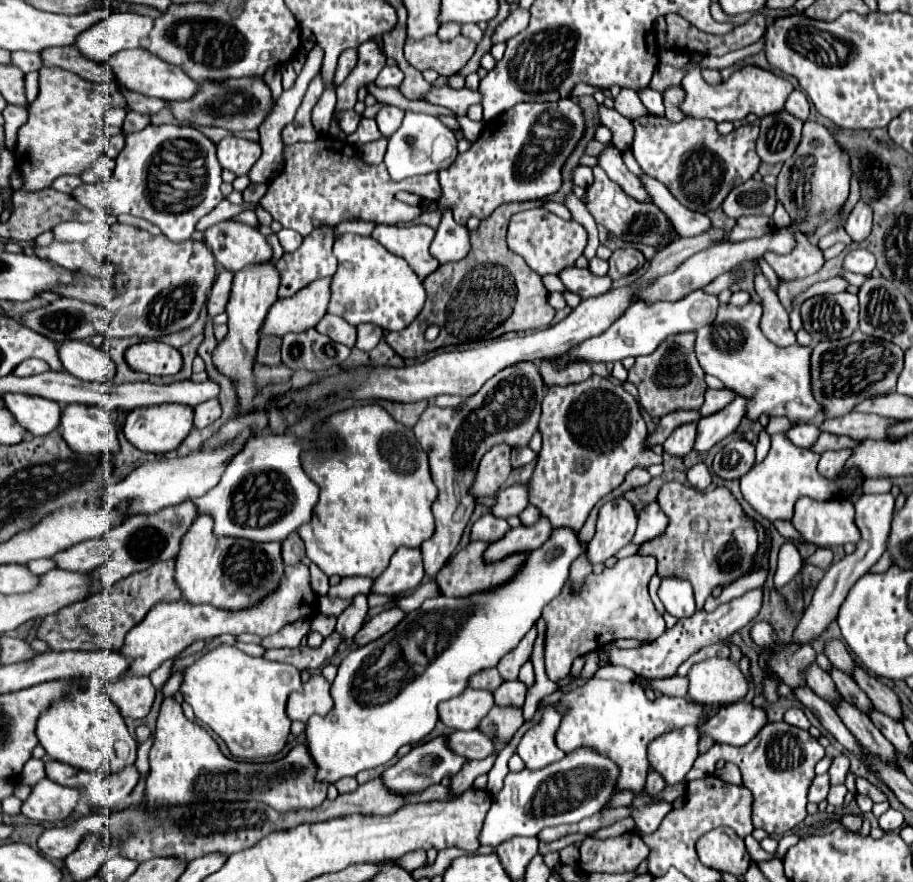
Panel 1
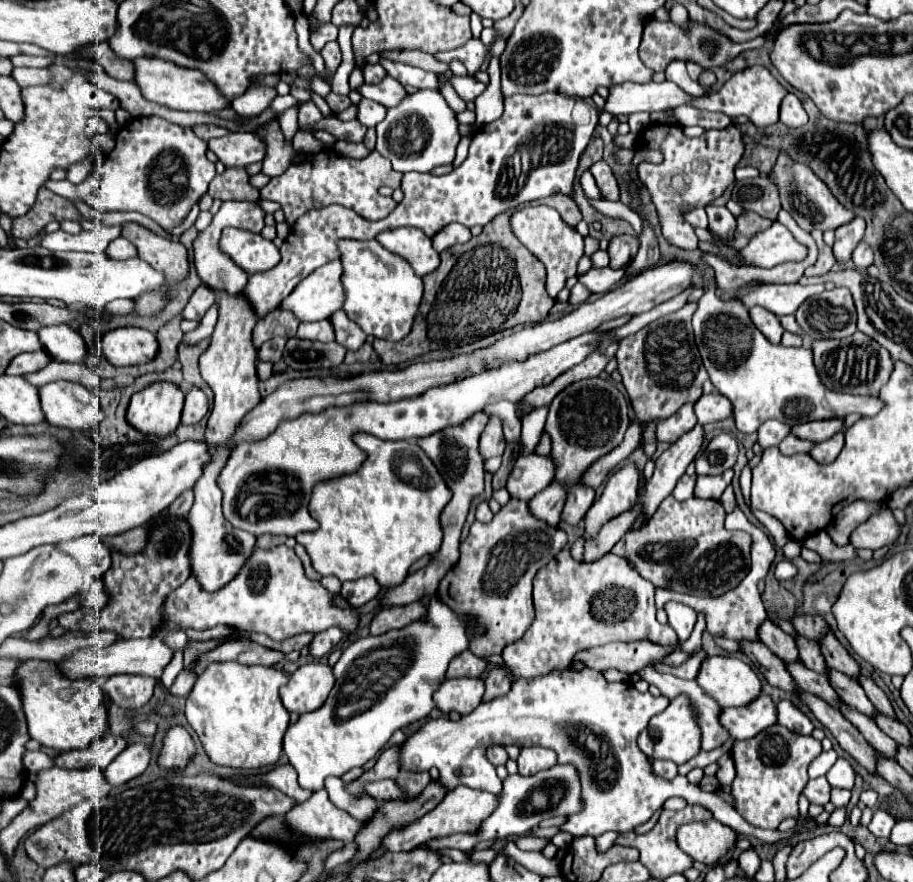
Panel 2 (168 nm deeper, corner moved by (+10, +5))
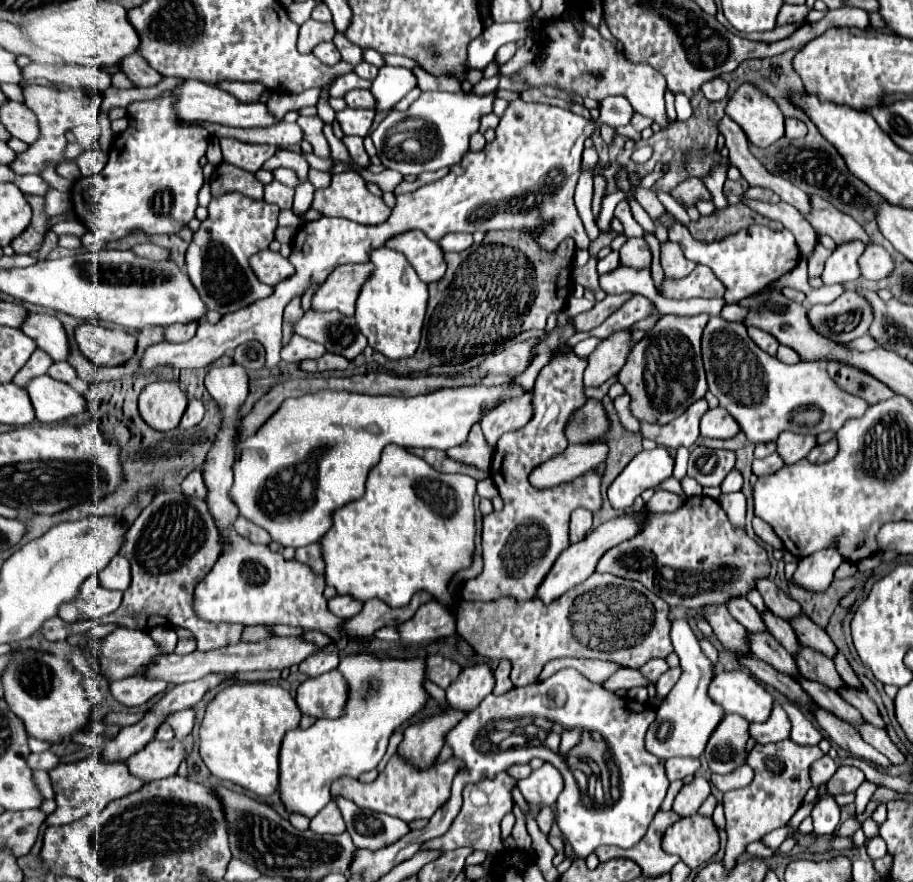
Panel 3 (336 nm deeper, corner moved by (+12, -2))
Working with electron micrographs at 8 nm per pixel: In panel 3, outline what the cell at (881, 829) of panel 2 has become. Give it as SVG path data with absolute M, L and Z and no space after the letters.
M878 836L878 838L872 838L868 844L866 844L866 850L868 850L868 856L872 860L876 858L882 858L886 854L886 846L884 846L884 840Z

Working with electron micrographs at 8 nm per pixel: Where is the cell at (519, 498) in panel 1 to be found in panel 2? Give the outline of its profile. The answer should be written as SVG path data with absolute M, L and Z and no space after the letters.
M526 455L518 457L508 475L506 489L512 499L530 501L536 493L546 489L554 477L554 463L550 457Z

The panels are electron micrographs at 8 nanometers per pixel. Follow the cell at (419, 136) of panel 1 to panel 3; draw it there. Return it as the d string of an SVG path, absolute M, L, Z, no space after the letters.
M424 92L420 94L420 98L406 110L406 112L396 112L390 110L388 116L378 124L378 128L372 132L372 142L376 146L378 158L382 160L382 164L390 170L398 170L400 174L420 174L426 170L438 170L444 166L454 166L462 160L464 152L468 150L468 140L470 134L478 132L480 128L480 118L484 114L492 112L496 100L496 92L490 94L474 94L474 92Z

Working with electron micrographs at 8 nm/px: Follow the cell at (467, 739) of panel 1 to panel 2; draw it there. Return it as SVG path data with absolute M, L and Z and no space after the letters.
M490 745L490 747L488 747L488 751L486 751L486 757L490 759L490 763L492 763L492 765L504 765L504 763L506 763L506 759L508 759L506 751L504 751L500 745Z

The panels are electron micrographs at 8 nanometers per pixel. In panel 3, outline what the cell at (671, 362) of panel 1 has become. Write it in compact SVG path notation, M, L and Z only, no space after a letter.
M708 314L698 316L664 316L640 342L636 342L626 366L620 370L620 384L632 398L632 414L652 424L668 424L708 392L700 338L708 324Z

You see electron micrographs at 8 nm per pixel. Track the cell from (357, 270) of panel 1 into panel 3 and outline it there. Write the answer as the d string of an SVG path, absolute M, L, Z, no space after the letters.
M378 248L370 252L370 262L374 264L372 276L362 286L362 292L356 302L356 320L360 332L368 338L368 344L392 358L408 358L416 352L422 336L422 324L428 306L428 286L418 278L412 264L404 258L404 254Z

